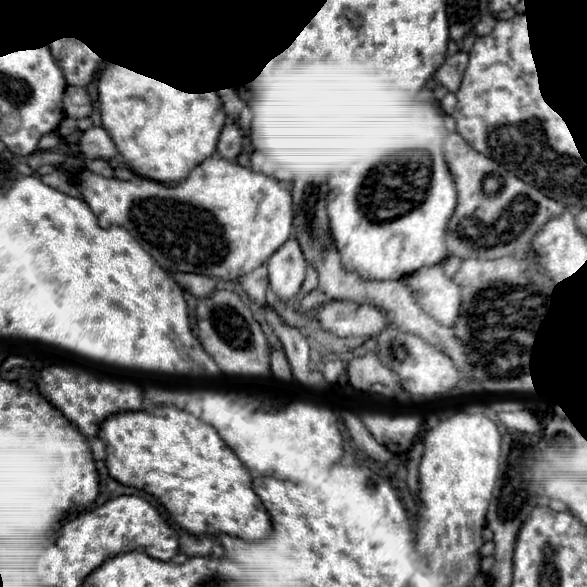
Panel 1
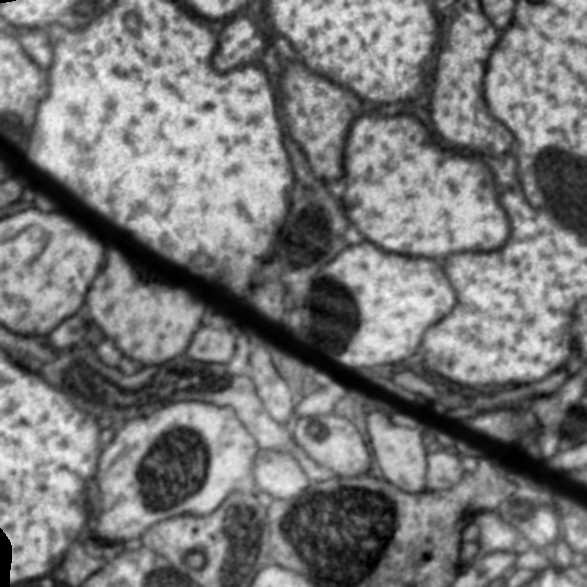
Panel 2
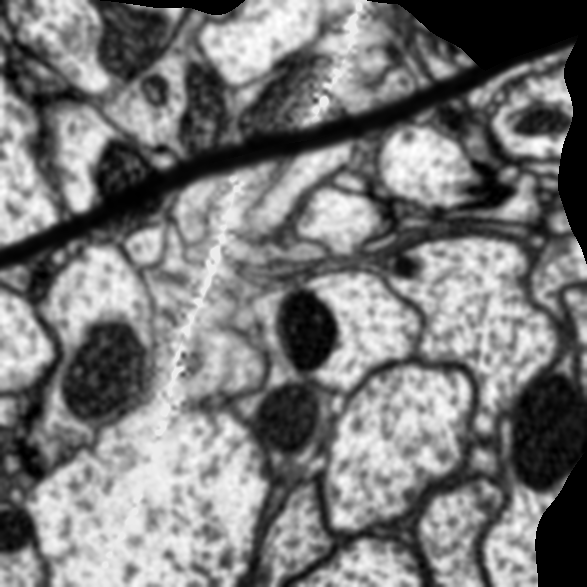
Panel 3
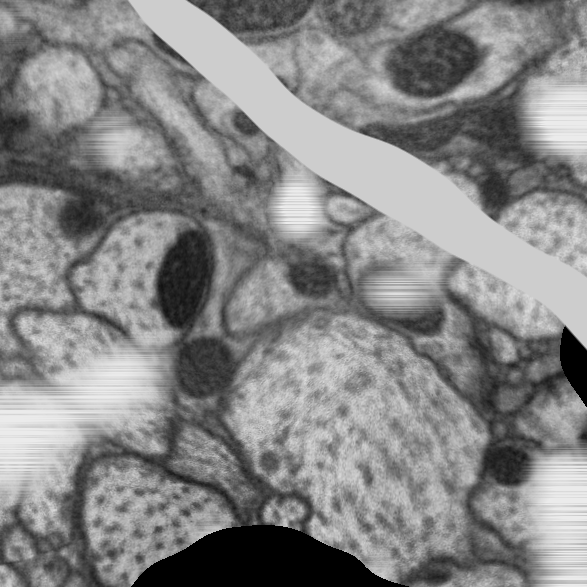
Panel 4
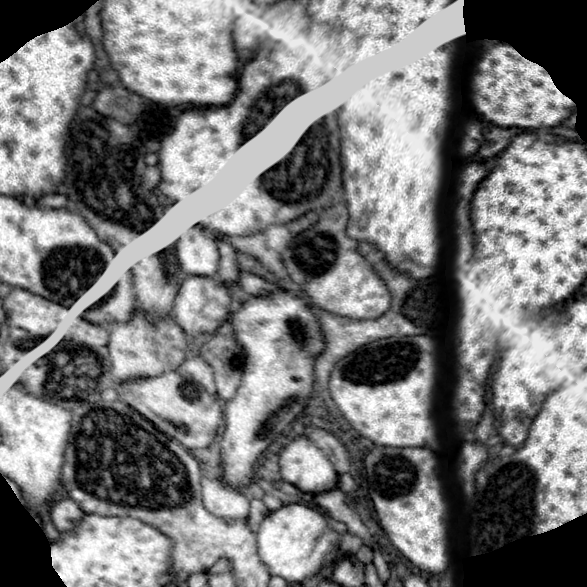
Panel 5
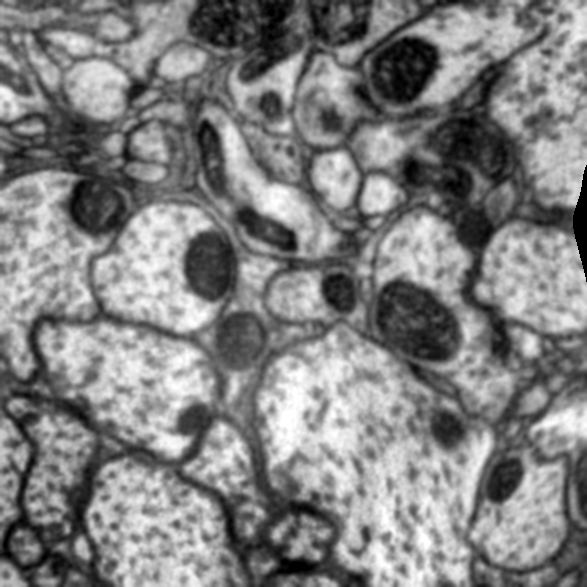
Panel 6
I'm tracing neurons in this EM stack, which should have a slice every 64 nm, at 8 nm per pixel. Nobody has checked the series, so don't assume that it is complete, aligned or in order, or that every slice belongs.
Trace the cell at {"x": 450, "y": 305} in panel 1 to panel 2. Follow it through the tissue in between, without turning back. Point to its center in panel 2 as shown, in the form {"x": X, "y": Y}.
{"x": 274, "y": 472}

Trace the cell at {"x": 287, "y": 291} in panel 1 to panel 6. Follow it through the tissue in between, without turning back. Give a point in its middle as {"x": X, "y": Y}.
{"x": 379, "y": 195}

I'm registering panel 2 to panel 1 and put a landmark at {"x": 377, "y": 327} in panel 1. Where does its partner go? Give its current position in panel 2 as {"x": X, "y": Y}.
{"x": 293, "y": 424}

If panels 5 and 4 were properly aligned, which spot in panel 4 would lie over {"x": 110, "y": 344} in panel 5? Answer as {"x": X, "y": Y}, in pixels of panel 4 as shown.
{"x": 355, "y": 54}

